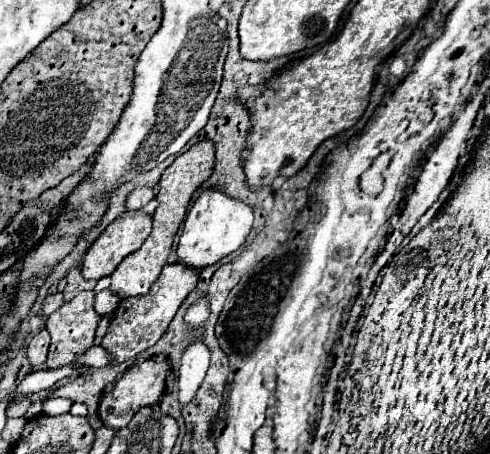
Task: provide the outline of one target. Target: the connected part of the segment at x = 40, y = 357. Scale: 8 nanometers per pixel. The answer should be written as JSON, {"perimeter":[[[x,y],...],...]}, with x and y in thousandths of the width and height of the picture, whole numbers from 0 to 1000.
{"perimeter":[[[88,725],[88,729],[80,729],[80,733],[63,747],[63,756],[59,756],[59,764],[55,764],[55,791],[59,791],[59,800],[63,800],[71,813],[92,808],[96,773],[100,773],[100,733],[96,733],[96,725]]]}

